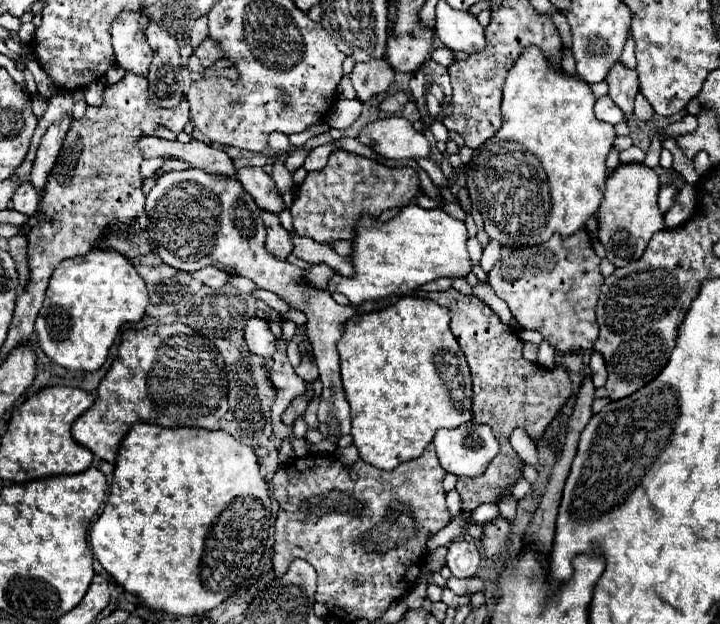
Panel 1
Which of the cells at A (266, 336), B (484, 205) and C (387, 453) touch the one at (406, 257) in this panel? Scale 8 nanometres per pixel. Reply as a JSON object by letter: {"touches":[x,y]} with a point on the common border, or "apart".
{"A":"apart","B":"apart","C":{"touches":[403,295]}}

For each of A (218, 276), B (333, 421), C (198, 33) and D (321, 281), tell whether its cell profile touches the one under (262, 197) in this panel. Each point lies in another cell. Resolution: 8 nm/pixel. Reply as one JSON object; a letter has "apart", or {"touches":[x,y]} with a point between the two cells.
{"A":"apart","B":{"touches":[251,196]},"C":"apart","D":"apart"}

